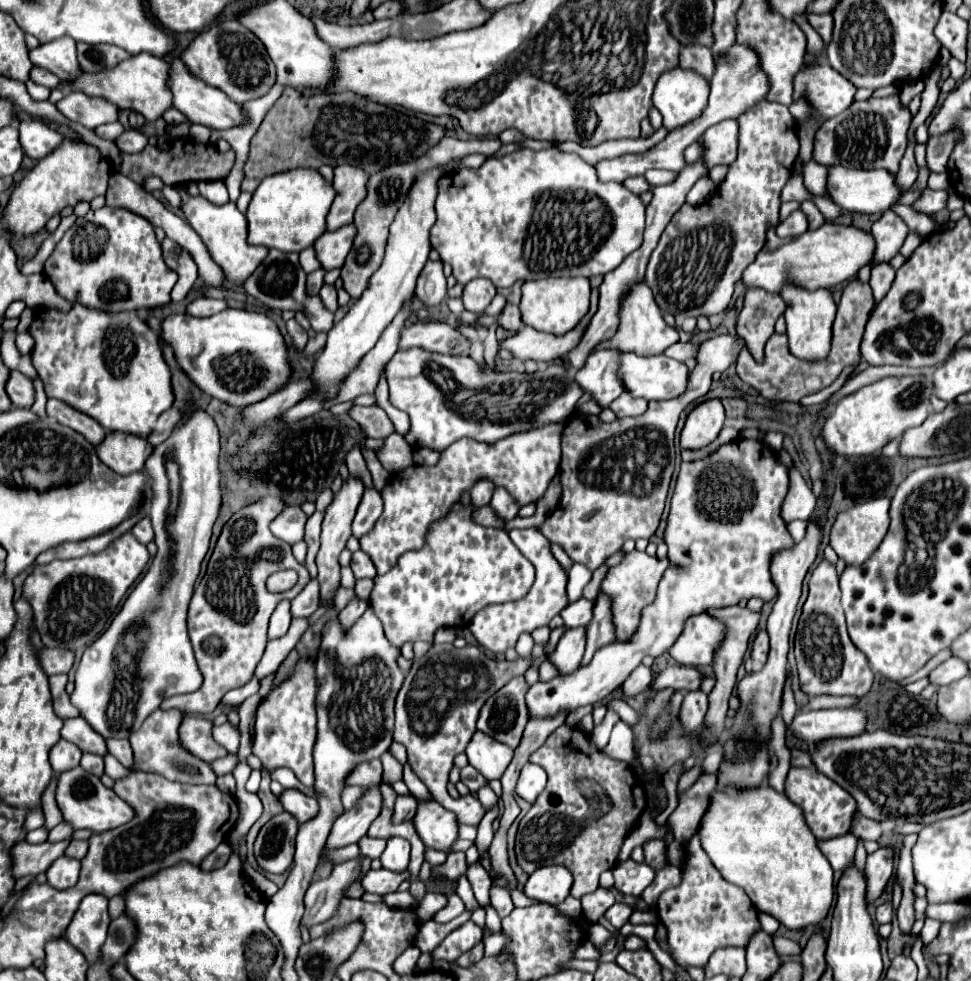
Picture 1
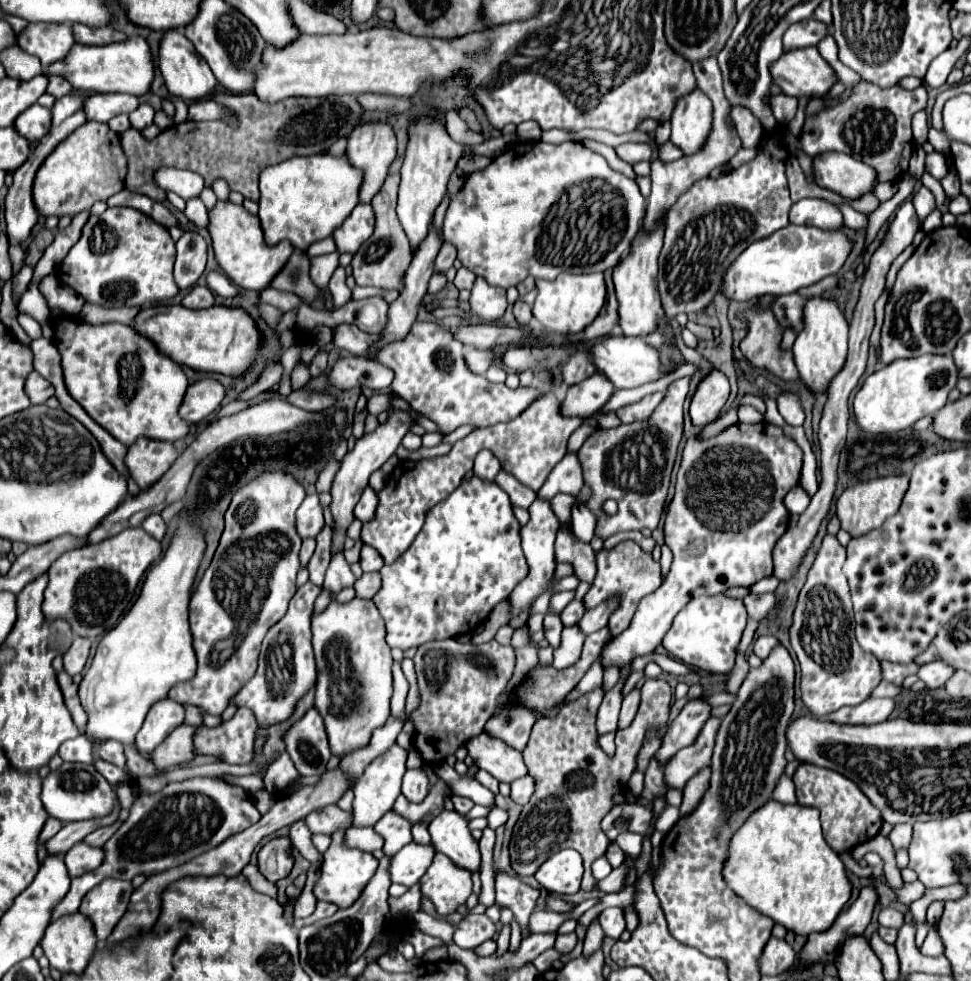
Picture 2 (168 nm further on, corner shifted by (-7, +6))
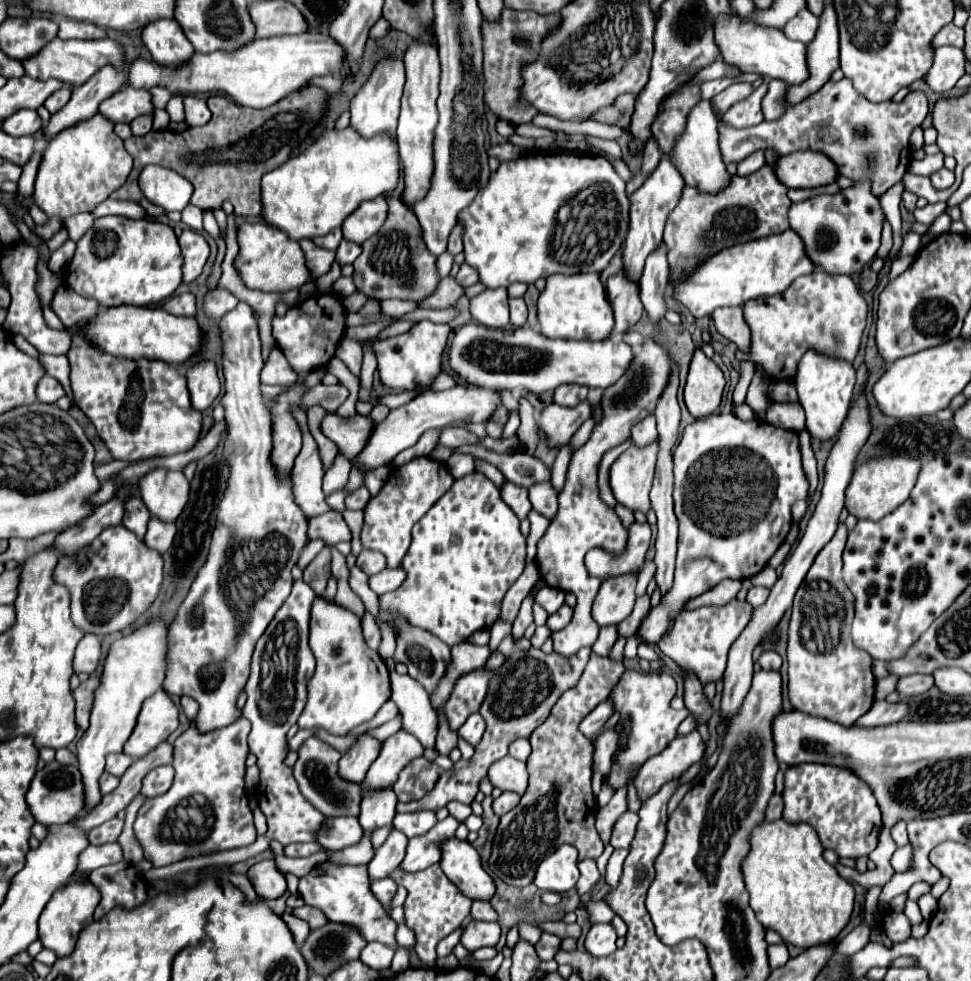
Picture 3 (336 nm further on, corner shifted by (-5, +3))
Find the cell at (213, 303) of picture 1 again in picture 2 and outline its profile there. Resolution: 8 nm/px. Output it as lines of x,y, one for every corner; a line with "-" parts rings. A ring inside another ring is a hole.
195,286
195,288
183,298
183,306
195,308
195,310
211,308
211,306
215,306
215,294
213,294
209,288
205,288
205,286

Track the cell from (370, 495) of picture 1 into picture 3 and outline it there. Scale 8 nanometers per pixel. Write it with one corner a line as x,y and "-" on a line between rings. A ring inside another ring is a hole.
359,487
359,489
355,489
353,493
347,495
345,505
347,505
347,509
365,509
365,505
369,503
369,499
371,499
369,491
365,487

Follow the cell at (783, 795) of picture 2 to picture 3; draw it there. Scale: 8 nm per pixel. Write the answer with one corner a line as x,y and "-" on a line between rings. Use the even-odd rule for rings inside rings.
773,795
769,805
767,805
767,821
775,821
775,819
781,819
781,811
783,811
783,799
781,795

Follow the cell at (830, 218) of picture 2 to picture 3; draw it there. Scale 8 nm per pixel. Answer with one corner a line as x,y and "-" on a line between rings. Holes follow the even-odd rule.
855,181
853,187
841,189
835,195
819,195
793,203
787,217
791,229
805,245
805,255
815,267
833,275
853,275
871,263
879,249
885,221
879,197
871,193
869,181

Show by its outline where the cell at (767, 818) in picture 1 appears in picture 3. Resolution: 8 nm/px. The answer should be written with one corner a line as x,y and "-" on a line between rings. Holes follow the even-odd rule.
783,819
761,823
751,835
751,851
743,863
743,875
757,919
765,929
777,931
785,943
799,949
835,941
851,919
855,891
823,859
819,837
809,825
791,825

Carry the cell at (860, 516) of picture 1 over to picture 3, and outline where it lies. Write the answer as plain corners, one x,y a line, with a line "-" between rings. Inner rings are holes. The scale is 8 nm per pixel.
879,457
877,461
865,461
855,469
855,475
847,487
845,507
857,519
879,521
893,509
897,509
909,497
915,487
921,463
913,457

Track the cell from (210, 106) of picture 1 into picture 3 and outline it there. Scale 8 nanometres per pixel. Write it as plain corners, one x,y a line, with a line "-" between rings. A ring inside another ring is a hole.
175,19
153,21
143,29
143,43
149,49
153,61
161,65
179,65
187,61
193,53
193,45
189,45
183,29

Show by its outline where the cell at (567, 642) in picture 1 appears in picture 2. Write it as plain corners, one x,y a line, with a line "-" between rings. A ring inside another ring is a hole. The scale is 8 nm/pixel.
609,600
609,602
601,604
601,606
593,608
593,610
587,610
585,616
583,616
583,618
579,620
579,624
577,624
579,630
583,630
585,636
589,636
589,634
601,630
603,626
607,626
607,620
609,620
611,608
615,608
615,606
617,606
617,602
615,602
615,600

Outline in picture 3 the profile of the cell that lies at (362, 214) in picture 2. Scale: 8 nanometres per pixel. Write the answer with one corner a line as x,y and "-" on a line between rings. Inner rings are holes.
377,197
371,201
363,201
345,221
343,221
343,237
355,243
363,243
373,237
387,217
387,199

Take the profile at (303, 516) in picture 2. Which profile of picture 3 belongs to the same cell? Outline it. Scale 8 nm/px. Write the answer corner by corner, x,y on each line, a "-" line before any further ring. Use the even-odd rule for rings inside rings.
337,511
323,513
319,517
309,519
309,531
307,535
311,539
323,539
327,545
337,545
339,541
351,541
351,529
345,523
343,515

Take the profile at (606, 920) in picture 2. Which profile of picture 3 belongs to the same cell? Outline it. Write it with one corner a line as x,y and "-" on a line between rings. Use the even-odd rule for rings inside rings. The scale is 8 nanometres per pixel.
599,923
599,925
593,925
589,929
587,939
585,939
585,949
593,957
605,957
617,949
615,941
617,941
615,929
609,923

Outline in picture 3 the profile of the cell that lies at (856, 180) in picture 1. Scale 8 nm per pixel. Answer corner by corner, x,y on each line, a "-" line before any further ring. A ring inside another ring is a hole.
813,151
781,155
773,165
777,179
789,189
809,189
833,183
837,169
829,157

